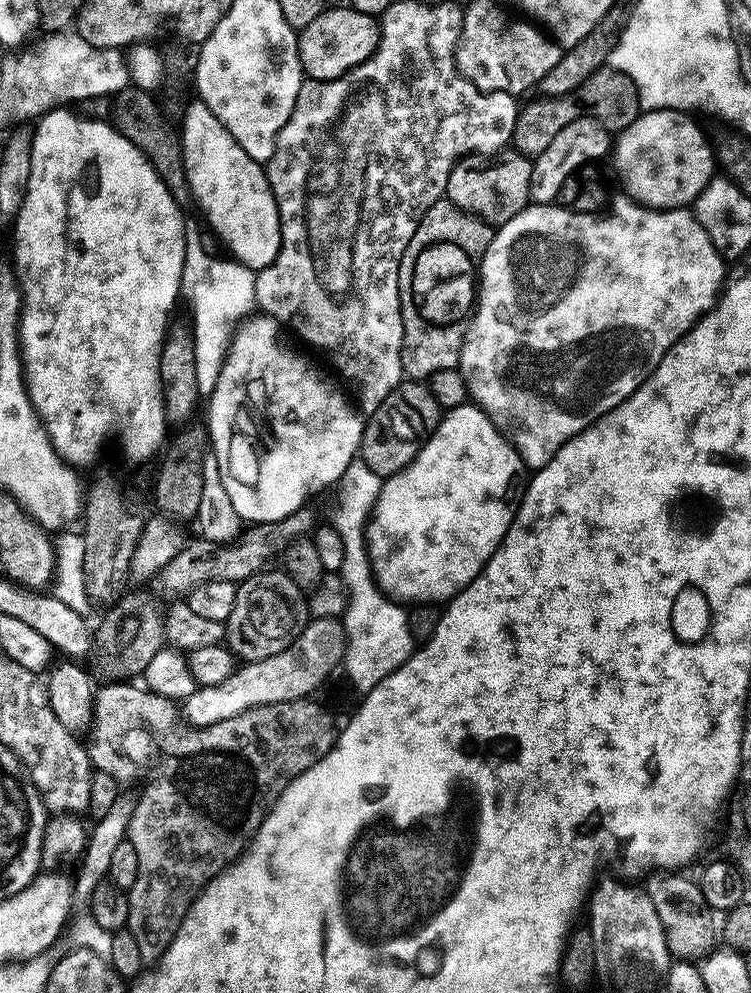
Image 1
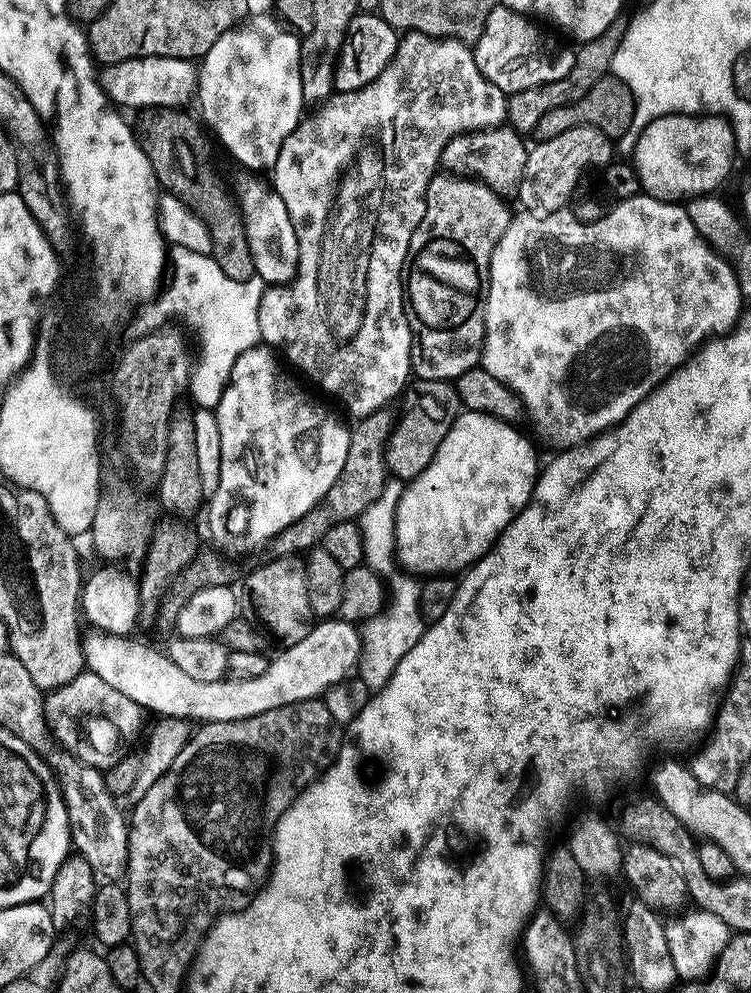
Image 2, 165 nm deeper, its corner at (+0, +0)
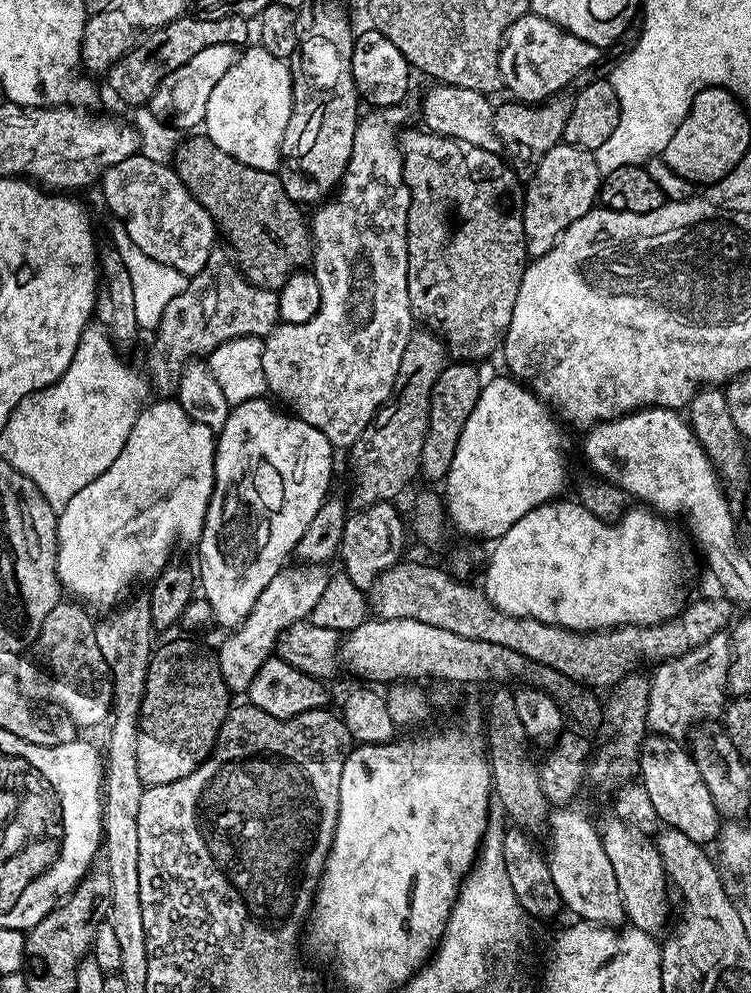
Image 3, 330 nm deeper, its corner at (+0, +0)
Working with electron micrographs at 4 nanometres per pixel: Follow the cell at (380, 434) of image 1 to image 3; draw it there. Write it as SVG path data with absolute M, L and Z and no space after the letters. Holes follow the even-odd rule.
M448 362L440 371L438 382L430 394L430 422L426 430L426 442L422 442L420 476L423 479L442 482L448 477L450 462L454 462L454 450L458 450L458 438L462 438L462 426L474 410L480 397L482 379L475 363Z

